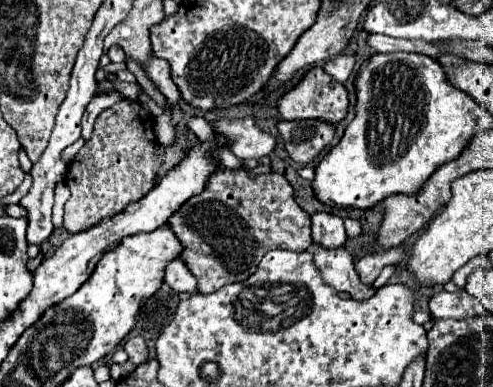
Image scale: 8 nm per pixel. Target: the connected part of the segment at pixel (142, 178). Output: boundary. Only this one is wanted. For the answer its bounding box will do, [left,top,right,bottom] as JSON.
[64,100,162,234]

